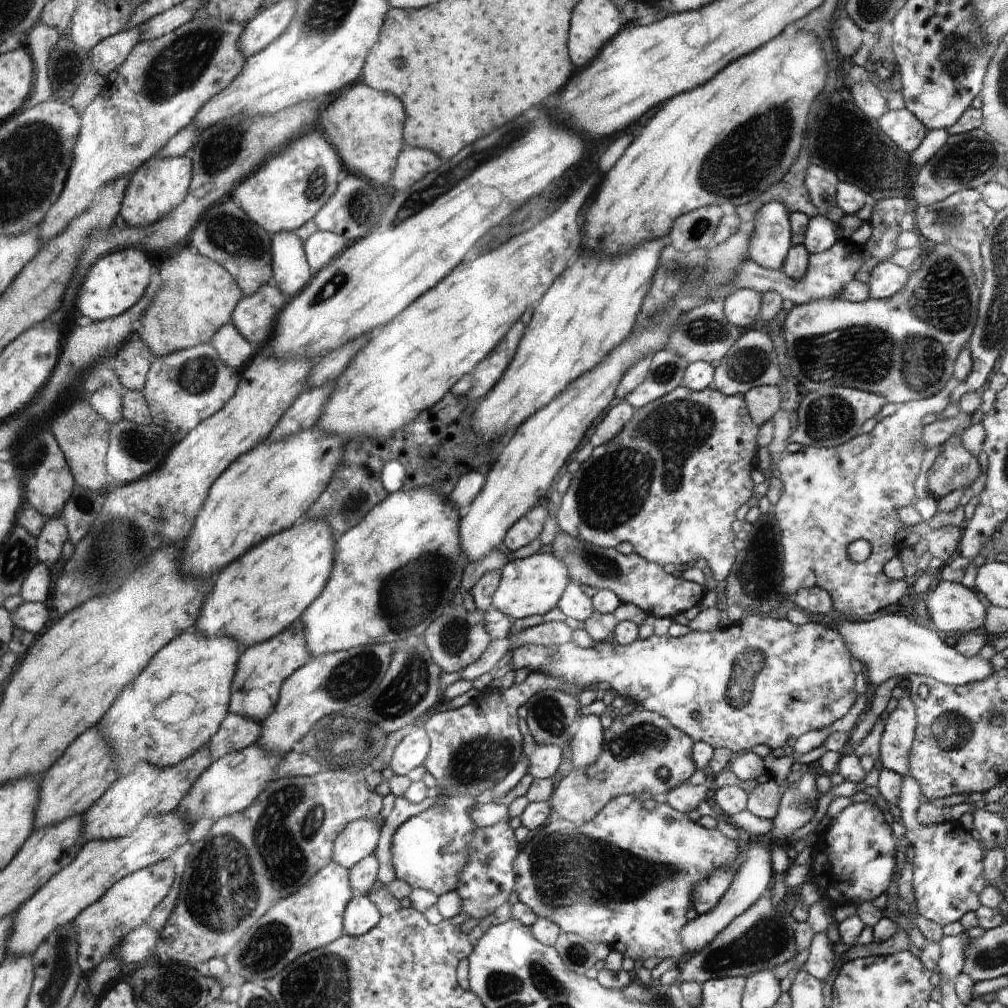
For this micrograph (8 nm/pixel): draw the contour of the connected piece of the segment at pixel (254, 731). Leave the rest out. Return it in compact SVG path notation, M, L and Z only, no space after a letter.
M230 713L223 722L223 728L211 741L214 758L222 760L232 752L246 749L259 742L262 725L250 718Z

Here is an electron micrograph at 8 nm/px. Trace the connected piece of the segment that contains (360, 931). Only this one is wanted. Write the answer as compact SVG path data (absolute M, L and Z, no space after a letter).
M358 894L347 905L343 917L344 935L364 936L378 924L381 914L378 907L368 898L368 895Z

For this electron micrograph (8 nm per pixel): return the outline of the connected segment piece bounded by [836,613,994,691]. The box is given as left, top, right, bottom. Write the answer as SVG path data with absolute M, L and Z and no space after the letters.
M884 613L868 622L843 618L836 628L843 634L852 659L862 664L868 682L876 691L883 682L895 677L906 680L911 675L922 675L948 685L966 685L986 680L994 671L989 660L978 655L966 658L959 651L940 642L932 628L910 622L908 618L893 613Z

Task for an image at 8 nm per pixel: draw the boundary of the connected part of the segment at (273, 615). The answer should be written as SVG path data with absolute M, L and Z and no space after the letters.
M314 520L298 522L286 532L266 538L264 542L260 542L260 546L248 550L248 554L244 554L240 562L234 562L232 566L228 566L228 570L220 574L216 590L212 594L212 602L206 602L208 610L204 610L204 616L200 618L198 627L208 636L234 638L240 653L255 644L278 637L283 630L298 621L308 606L318 598L318 594L324 590L330 578L332 566L334 566L334 534L330 526L326 522L314 522Z

